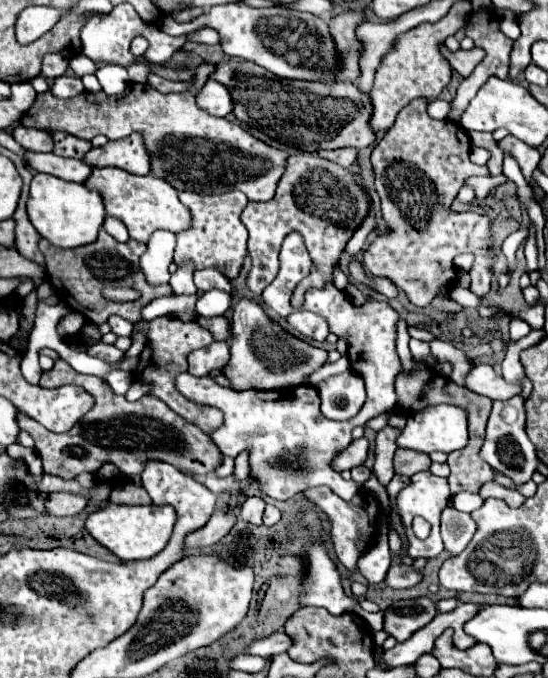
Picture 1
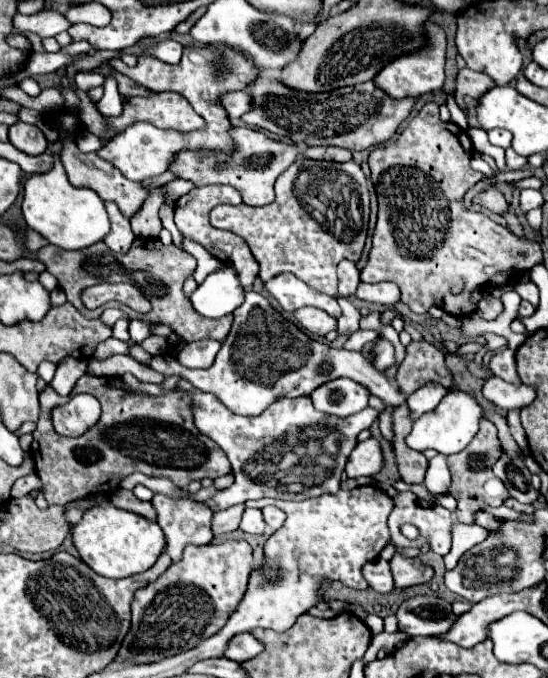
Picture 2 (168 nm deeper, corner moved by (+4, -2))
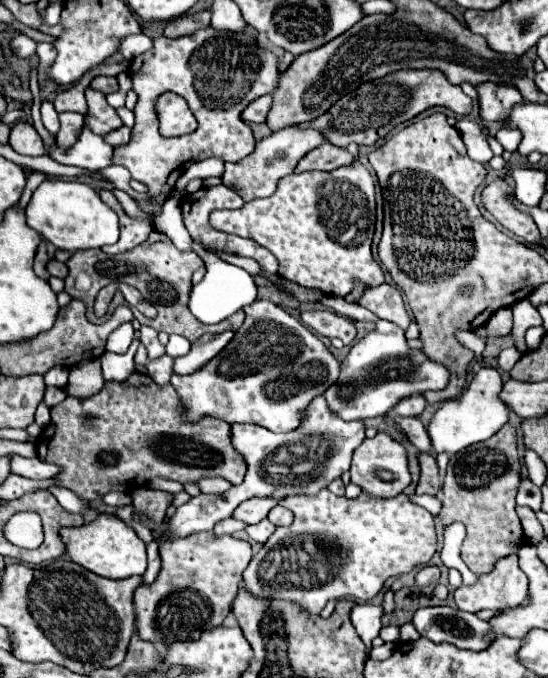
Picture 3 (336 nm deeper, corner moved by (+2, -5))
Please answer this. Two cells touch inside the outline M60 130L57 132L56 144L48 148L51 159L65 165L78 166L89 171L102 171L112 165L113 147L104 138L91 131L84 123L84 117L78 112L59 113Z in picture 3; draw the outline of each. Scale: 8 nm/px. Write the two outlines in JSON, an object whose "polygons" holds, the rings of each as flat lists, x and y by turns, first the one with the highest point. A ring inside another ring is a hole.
{"polygons":[[[78,112,59,113,60,130,57,132,56,144,58,148,68,149,77,143,83,129,84,117]],[[86,124,81,130,79,140,71,148,62,149,57,145,48,148,51,159,89,171,102,171,103,168,112,165,113,147,99,134,92,132]]]}

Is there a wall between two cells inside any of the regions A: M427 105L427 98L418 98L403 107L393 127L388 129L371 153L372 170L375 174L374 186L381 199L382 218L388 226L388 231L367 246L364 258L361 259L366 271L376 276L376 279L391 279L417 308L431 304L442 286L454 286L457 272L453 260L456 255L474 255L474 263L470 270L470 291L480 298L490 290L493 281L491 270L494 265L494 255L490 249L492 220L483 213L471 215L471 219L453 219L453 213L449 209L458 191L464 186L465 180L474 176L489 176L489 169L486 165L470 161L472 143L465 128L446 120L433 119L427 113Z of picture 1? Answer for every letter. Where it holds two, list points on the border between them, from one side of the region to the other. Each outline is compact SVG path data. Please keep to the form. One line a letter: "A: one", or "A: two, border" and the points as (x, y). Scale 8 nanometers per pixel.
A: one

